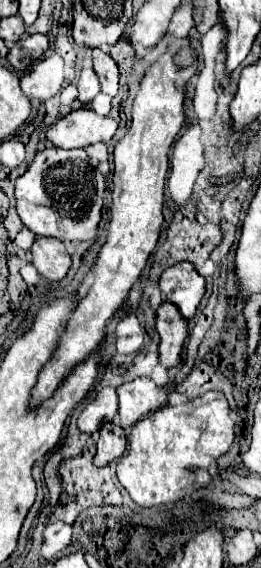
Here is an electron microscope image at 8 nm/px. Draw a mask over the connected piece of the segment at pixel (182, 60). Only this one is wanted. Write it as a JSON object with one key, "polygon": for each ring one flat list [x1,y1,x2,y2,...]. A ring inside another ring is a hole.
{"polygon":[[168,35,166,51,146,69,140,91,134,99,132,127,124,139,114,147,114,189,112,189,112,217,108,239,100,249,94,269,92,285,88,287,84,299,80,299,74,309,64,335,60,337,58,349,40,371,38,383,32,391,32,405,48,399,58,383,72,371,76,363,88,357,106,335,106,323,124,303,130,287,140,277,152,249,158,243,162,227,162,207,164,207,164,183,168,173,170,149,184,125,184,99,186,83,192,79,198,67,198,57,188,37]]}

